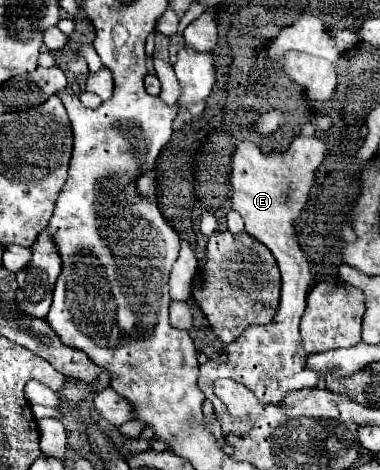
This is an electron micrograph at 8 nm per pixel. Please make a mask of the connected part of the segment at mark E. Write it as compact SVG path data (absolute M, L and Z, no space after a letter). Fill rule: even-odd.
M302 136L302 142L292 140L286 152L262 154L256 144L242 142L236 154L232 156L232 208L240 212L246 224L246 232L250 232L254 238L260 238L260 242L266 244L274 254L282 274L282 296L280 306L270 324L246 328L242 336L234 340L234 344L224 346L220 358L208 360L200 366L198 386L206 394L206 398L212 400L214 412L222 420L224 434L244 434L250 430L250 422L230 420L226 406L220 402L218 396L214 396L214 380L232 378L250 388L258 400L270 404L282 402L282 398L290 390L316 388L318 384L318 376L306 368L306 352L302 350L298 332L298 324L306 308L306 294L312 280L312 262L298 244L294 222L308 200L310 188L314 184L314 172L322 164L324 152L326 146L322 140L314 136Z

